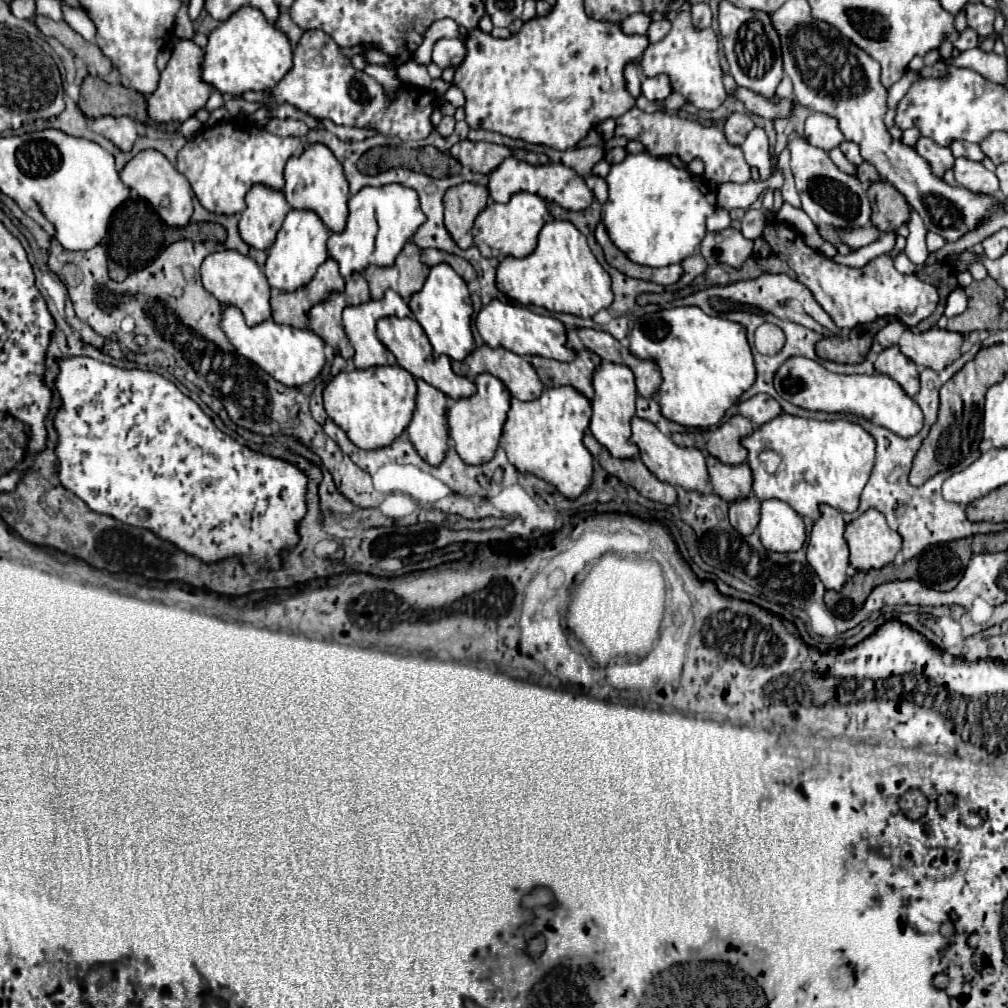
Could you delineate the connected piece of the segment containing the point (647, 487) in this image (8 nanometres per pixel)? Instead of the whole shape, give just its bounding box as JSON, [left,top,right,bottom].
[584,432,676,506]

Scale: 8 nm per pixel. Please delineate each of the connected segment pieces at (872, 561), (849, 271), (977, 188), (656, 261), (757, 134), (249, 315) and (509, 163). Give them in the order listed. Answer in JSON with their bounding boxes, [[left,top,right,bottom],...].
[[844,510,902,570],[762,222,938,328],[954,158,998,192],[602,154,714,266],[742,128,770,180],[202,250,270,324],[488,156,594,210]]

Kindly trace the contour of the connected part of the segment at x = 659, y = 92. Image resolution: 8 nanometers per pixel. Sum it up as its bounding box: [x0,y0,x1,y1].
[642,74,672,102]

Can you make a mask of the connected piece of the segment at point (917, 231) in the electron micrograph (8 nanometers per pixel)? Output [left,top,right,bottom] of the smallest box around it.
[906,212,928,266]

